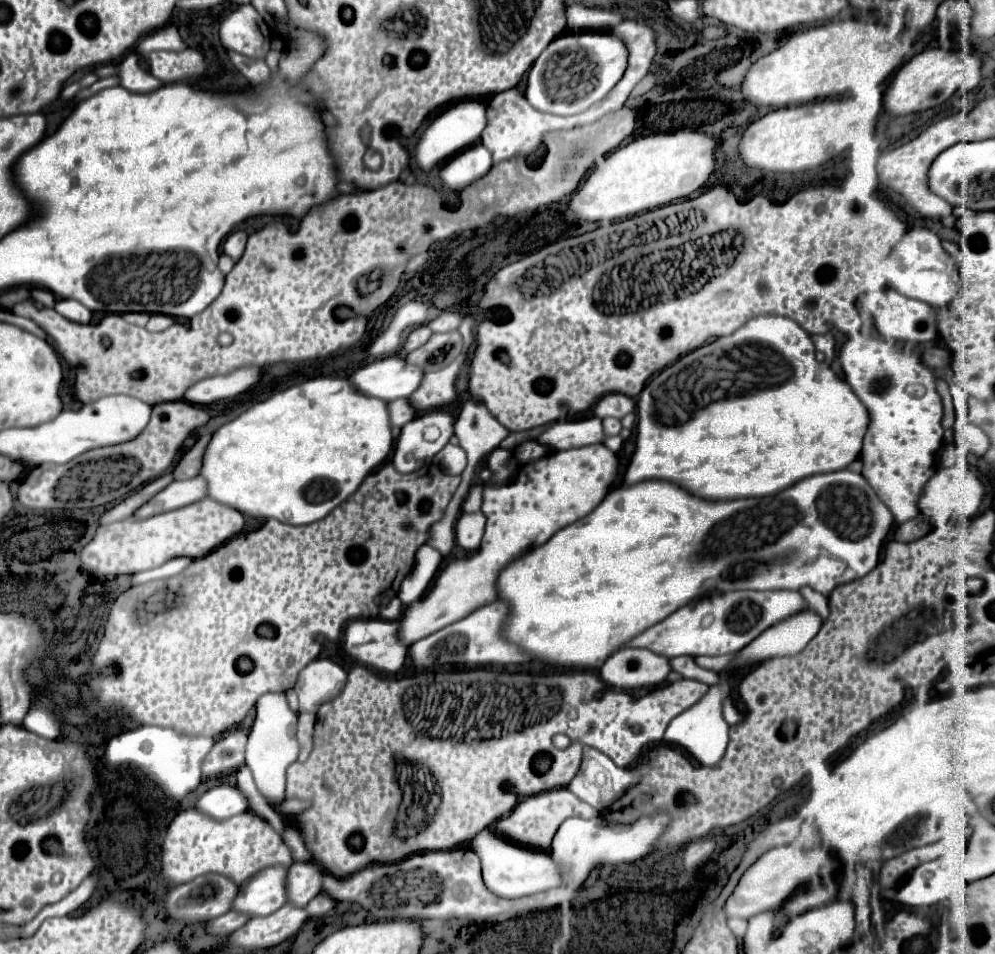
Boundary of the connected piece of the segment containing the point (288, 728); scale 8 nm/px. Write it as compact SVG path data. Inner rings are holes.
M267 693L257 701L255 723L249 733L245 765L251 769L259 793L269 803L281 803L285 793L285 769L297 761L299 743L295 739L297 731L297 715L291 711L285 693Z

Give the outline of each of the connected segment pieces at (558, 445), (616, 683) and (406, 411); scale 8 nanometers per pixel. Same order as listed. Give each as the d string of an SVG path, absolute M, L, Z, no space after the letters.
M595 416L576 422L560 420L553 422L551 427L544 431L537 440L556 451L585 447L593 443L603 443L611 451L619 451L623 443L621 437L605 437L601 419Z
M625 647L605 661L605 665L599 669L599 677L611 687L635 689L659 685L665 681L669 671L669 659L645 649Z
M395 399L387 403L387 411L389 411L389 419L393 427L403 427L405 423L409 423L415 417L413 407L409 405L407 399Z

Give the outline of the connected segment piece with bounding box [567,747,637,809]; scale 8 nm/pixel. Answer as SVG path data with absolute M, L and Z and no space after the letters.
M587 747L583 749L583 763L577 777L567 785L567 789L595 809L603 809L621 797L635 781L637 777L631 771L615 767L615 763L601 751Z

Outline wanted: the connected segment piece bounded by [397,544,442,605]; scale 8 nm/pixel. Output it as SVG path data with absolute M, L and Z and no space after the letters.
M424 544L415 555L415 565L411 573L403 579L399 589L399 599L403 605L413 603L415 599L423 597L423 593L429 589L431 580L435 577L436 571L442 562L442 555L436 549Z

